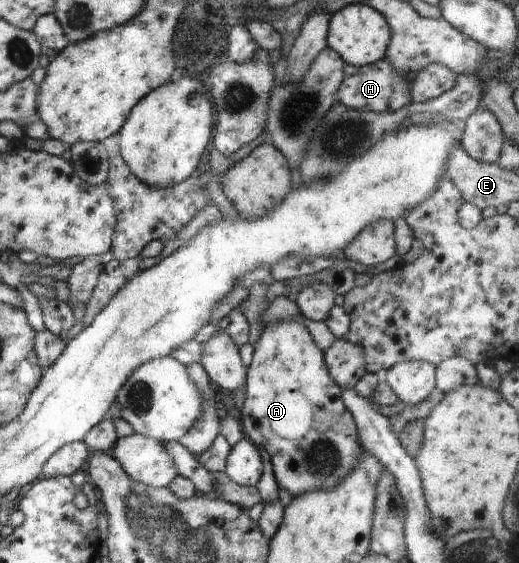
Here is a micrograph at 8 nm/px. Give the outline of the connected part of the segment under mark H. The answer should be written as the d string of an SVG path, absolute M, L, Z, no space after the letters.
M383 58L374 64L358 67L357 73L353 76L345 76L337 90L336 100L345 108L353 108L353 110L361 110L361 112L363 110L397 112L397 110L405 108L405 104L412 102L411 85L395 72L395 68L391 66L391 62L387 58Z

